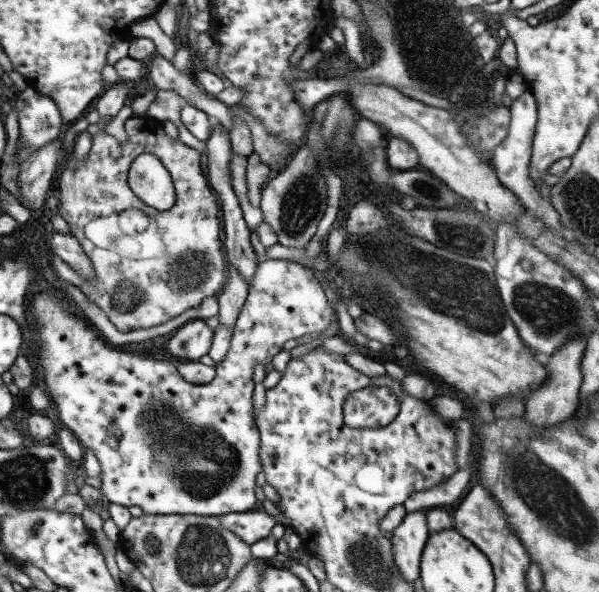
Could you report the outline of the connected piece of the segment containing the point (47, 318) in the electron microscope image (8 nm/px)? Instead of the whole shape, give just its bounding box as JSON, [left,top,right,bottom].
[30,259,334,516]

